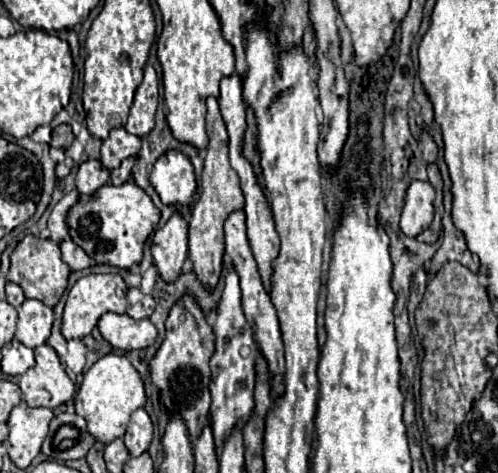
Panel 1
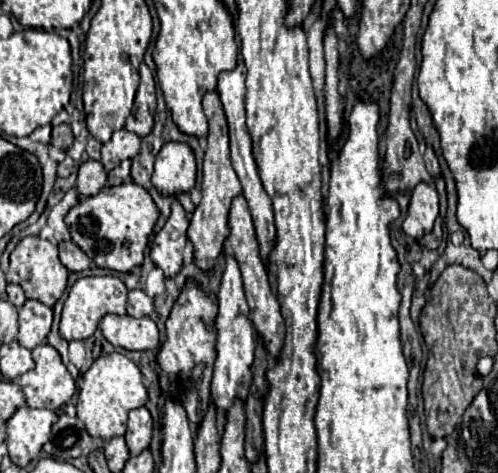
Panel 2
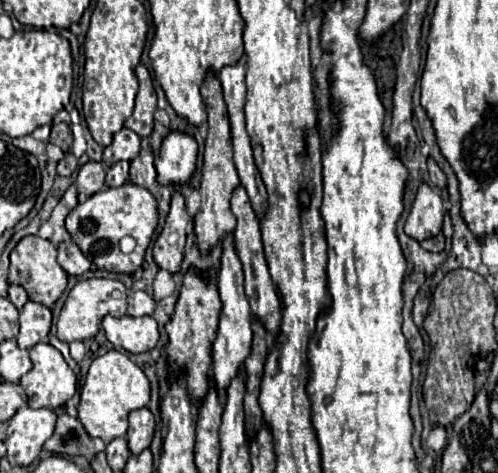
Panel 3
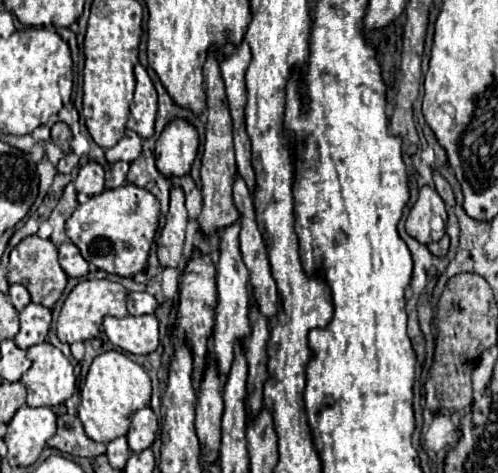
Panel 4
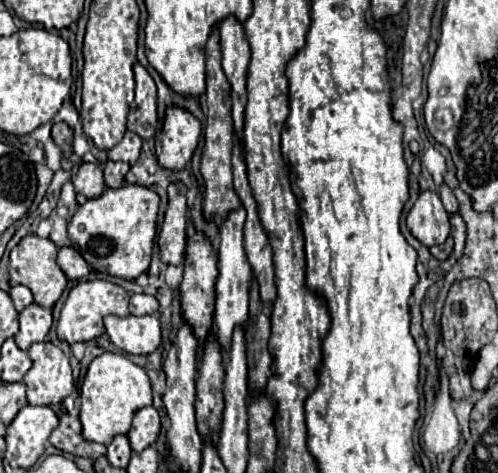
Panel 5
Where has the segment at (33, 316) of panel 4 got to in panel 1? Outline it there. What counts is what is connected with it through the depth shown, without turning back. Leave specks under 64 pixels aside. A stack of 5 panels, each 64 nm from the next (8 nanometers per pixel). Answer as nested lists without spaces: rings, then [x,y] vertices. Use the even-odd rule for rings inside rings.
[[[26,300],[18,308],[18,330],[16,338],[22,344],[28,344],[30,348],[42,346],[48,336],[54,322],[54,312],[40,300]]]

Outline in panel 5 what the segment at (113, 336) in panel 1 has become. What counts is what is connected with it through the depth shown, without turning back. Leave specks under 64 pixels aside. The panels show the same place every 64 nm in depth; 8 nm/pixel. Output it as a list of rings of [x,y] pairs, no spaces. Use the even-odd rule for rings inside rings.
[[[106,316],[106,332],[110,342],[128,354],[150,354],[160,346],[160,322],[156,316]]]

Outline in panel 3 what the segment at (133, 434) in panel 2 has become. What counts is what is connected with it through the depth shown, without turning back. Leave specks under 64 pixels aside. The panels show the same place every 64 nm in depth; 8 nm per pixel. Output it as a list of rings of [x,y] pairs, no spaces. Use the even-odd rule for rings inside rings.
[[[140,408],[140,410],[132,410],[128,414],[128,448],[132,454],[140,454],[142,450],[146,450],[152,442],[152,434],[154,434],[154,416],[148,408]]]

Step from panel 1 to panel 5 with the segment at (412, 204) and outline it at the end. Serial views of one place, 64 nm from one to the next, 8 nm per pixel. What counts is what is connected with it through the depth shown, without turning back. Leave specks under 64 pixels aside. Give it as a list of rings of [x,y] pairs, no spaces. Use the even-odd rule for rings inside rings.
[[[424,190],[408,212],[406,226],[424,246],[430,248],[434,244],[442,244],[450,234],[450,224],[440,196],[432,190]]]

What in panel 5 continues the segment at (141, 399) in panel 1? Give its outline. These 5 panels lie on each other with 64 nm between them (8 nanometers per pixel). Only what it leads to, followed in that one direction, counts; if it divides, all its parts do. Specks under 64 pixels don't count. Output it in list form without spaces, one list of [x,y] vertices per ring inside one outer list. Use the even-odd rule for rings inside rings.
[[[104,352],[96,356],[88,368],[80,388],[80,400],[80,422],[84,428],[84,438],[108,446],[114,436],[126,434],[130,430],[132,418],[140,408],[152,404],[150,378],[144,368],[130,362],[124,354]]]

